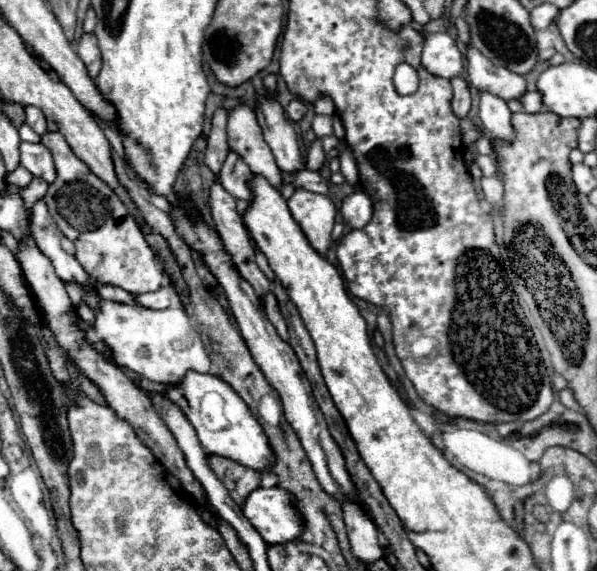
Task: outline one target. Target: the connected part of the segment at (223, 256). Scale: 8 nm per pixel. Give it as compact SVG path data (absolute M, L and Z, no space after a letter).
M173 208L173 222L175 222L175 228L177 228L177 234L181 234L181 238L193 248L197 246L197 250L201 250L201 254L205 254L205 264L209 266L209 270L213 270L213 274L217 274L217 280L221 282L221 286L225 288L227 292L227 300L231 304L231 310L235 314L235 320L239 324L239 330L241 330L241 336L253 356L253 360L257 362L257 366L263 370L267 382L277 390L281 402L283 402L283 414L287 418L287 422L293 426L295 434L299 436L305 452L307 452L307 458L313 466L313 472L321 484L321 488L329 494L329 496L335 496L339 498L341 502L357 502L357 504L363 504L361 502L361 496L357 494L357 486L351 478L351 474L347 472L345 468L345 458L341 454L341 448L337 446L337 442L333 440L333 436L329 434L329 428L327 428L327 422L313 398L313 392L311 392L311 384L309 380L305 378L305 372L301 370L301 364L297 362L297 356L293 352L293 348L283 342L273 324L267 320L265 316L265 310L261 306L261 300L255 296L251 284L247 284L239 272L231 266L229 262L229 254L223 250L223 244L217 236L217 232L213 230L213 234L209 234L209 230L205 230L205 226L189 226L189 222L185 222L185 218L177 218L177 208Z

